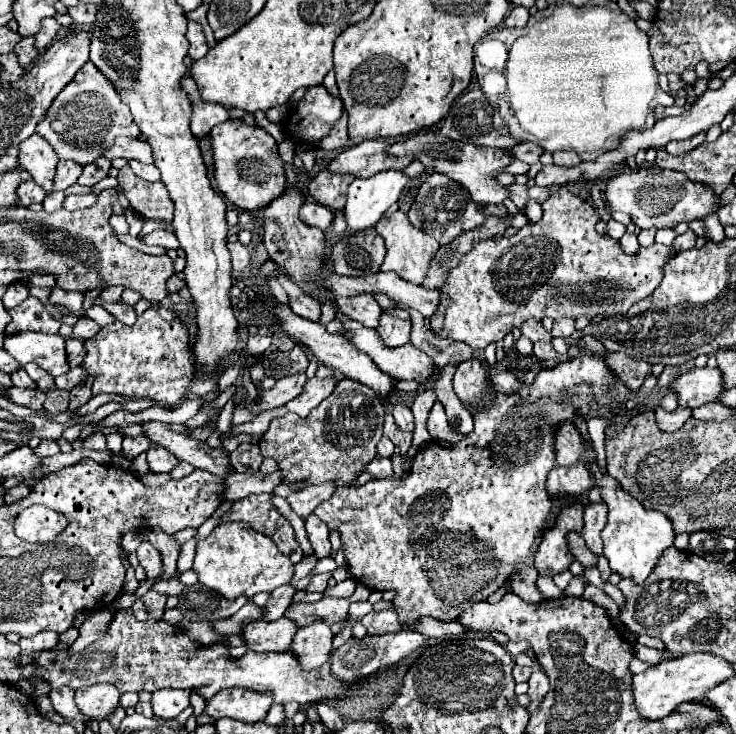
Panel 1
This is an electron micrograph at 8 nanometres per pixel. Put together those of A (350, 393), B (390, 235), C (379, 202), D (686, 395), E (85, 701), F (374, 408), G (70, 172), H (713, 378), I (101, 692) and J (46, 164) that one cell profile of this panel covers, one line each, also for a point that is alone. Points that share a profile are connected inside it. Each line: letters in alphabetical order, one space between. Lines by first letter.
A F
B
C
D H
E I
G
J

